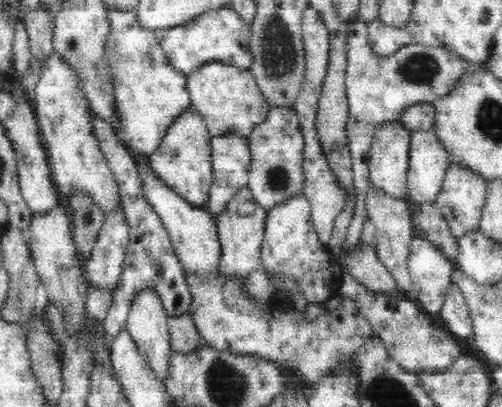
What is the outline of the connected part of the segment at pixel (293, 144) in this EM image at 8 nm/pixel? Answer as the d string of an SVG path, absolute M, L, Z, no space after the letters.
M269 108L266 117L254 126L252 135L246 142L251 157L247 186L256 203L259 203L264 210L268 210L279 201L300 193L302 181L300 160L302 159L303 139L296 114L292 109Z

